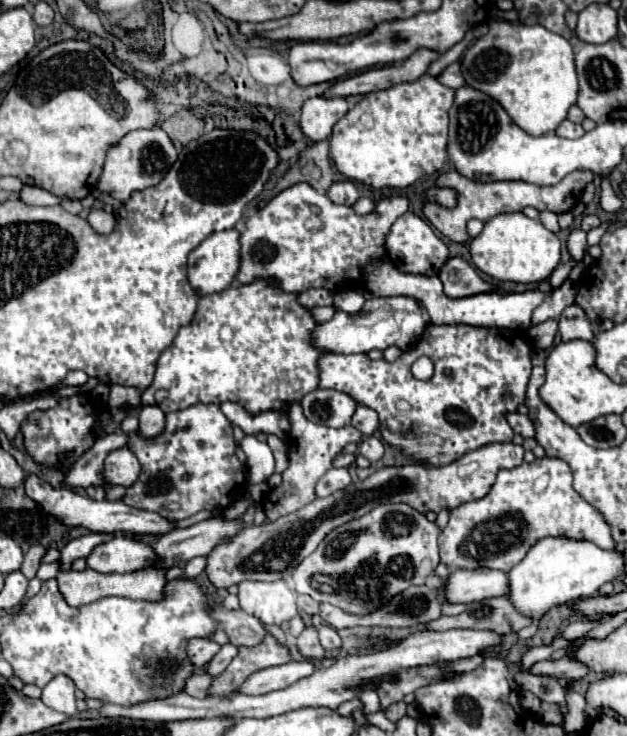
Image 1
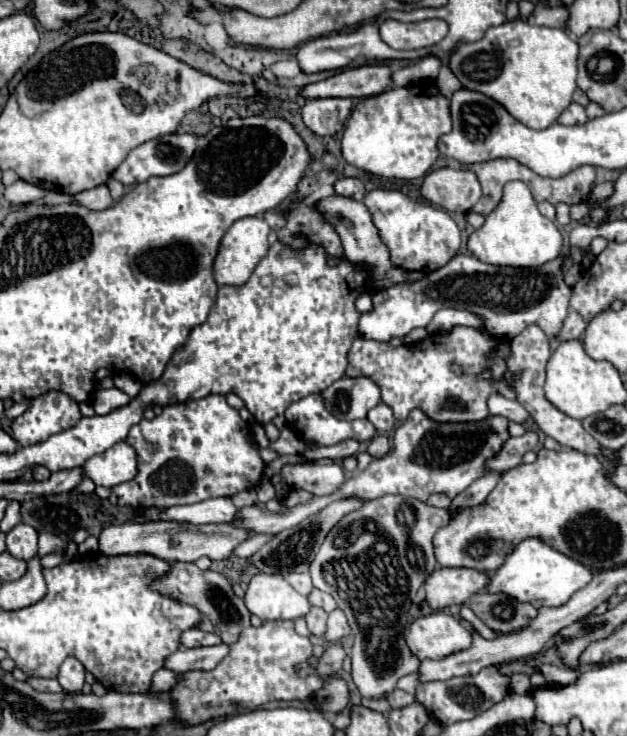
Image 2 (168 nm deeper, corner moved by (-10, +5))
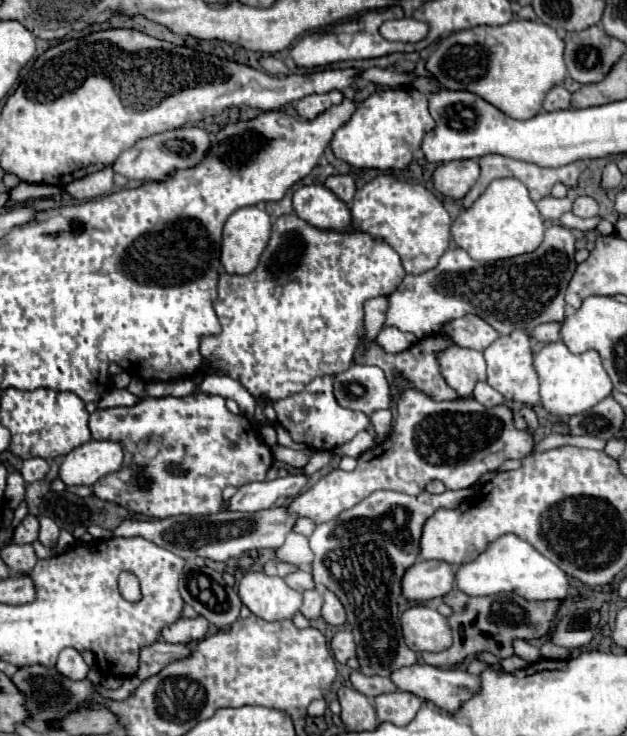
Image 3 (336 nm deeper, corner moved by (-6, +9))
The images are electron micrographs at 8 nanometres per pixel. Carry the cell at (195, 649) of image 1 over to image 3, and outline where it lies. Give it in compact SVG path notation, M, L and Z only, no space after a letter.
M202 616L180 618L162 630L162 638L174 644L196 644L204 640L206 634L208 634L208 620Z

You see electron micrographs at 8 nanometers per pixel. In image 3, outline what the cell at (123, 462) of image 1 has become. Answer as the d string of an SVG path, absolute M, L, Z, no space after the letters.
M90 440L74 448L60 464L60 480L66 486L92 486L106 474L120 470L124 460L122 446L110 440Z

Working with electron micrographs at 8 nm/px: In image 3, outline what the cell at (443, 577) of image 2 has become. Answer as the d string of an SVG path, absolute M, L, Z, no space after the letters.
M418 560L402 578L402 594L412 602L442 598L456 584L456 568L440 560Z

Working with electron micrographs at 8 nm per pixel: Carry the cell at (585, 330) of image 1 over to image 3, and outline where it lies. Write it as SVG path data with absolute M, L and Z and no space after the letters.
M562 322L540 324L532 330L532 336L540 342L556 342L556 340L560 340L560 326L562 326Z

